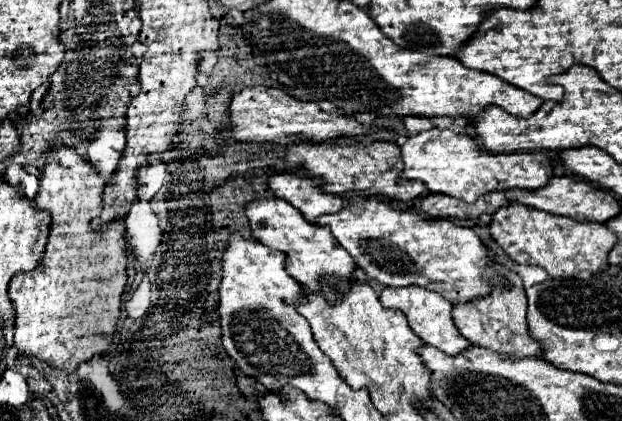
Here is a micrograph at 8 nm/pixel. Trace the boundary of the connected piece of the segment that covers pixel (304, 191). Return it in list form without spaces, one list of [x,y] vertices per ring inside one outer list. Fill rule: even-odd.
[[[289,172],[271,176],[269,188],[273,190],[275,196],[287,200],[297,210],[301,210],[301,214],[309,222],[315,222],[321,214],[339,212],[339,208],[343,206],[343,200],[335,194],[323,192],[321,186],[317,184],[317,180],[289,174]]]

